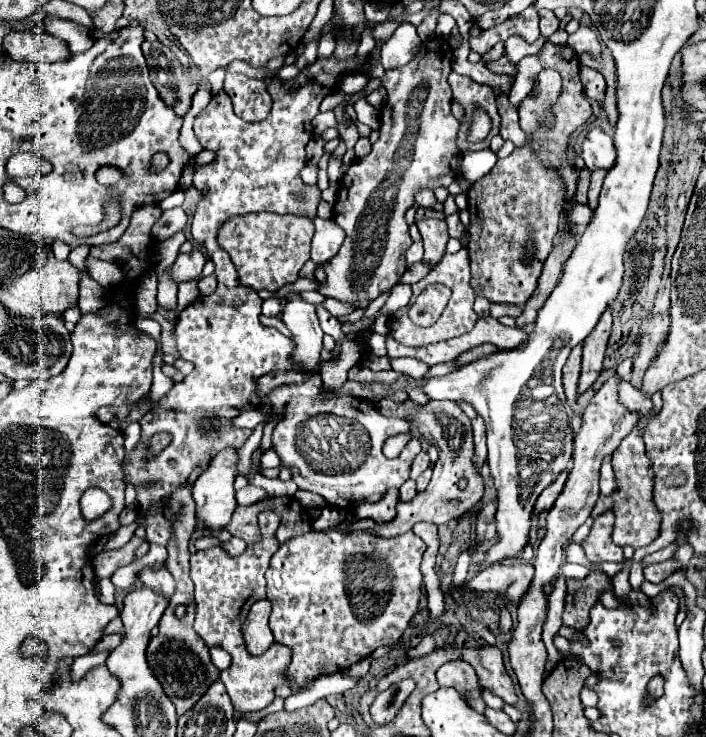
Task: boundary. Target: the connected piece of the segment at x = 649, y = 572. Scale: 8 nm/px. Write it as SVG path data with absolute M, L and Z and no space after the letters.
M664 561L664 563L646 566L643 573L645 579L650 583L660 583L660 581L664 581L672 571L674 571L674 563L672 563L672 561Z

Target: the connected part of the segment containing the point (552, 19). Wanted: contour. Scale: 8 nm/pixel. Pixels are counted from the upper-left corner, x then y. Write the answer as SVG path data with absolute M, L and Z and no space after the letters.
M548 9L538 11L540 17L540 32L547 39L559 28L560 20L555 16L554 12Z

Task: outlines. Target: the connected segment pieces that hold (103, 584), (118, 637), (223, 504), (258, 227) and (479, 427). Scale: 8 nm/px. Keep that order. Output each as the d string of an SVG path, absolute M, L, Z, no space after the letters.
M100 579L96 585L96 595L102 603L112 605L114 603L114 585L110 583L110 579Z
M112 634L104 635L100 639L100 645L96 645L96 649L92 649L92 653L100 653L100 651L114 651L120 643L122 643L123 635L122 634Z
M222 449L208 465L208 469L194 481L192 497L196 501L196 519L200 521L200 529L208 533L222 531L234 509L236 509L236 491L234 491L234 479L236 479L236 467L238 467L238 453L240 449Z
M250 213L230 217L220 227L220 245L230 253L238 271L240 285L256 291L276 293L280 287L294 283L298 271L310 259L310 241L314 225L306 217L276 215L276 213Z
M476 417L472 421L474 427L474 467L480 471L486 459L486 433L484 433L484 421L482 417Z

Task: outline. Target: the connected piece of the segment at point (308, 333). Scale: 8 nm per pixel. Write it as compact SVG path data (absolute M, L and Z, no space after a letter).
M288 293L288 305L284 307L282 321L292 333L294 351L290 361L298 365L300 371L314 369L320 363L322 335L324 335L314 305L302 301L296 293Z

